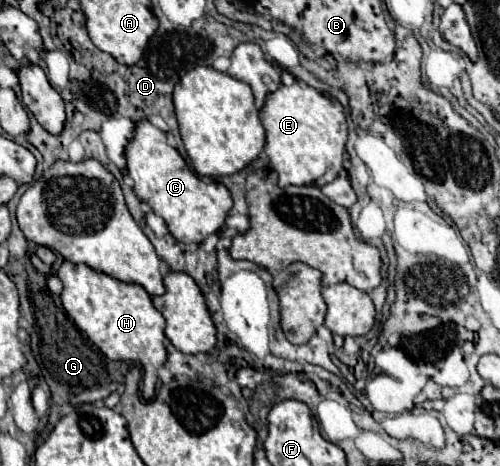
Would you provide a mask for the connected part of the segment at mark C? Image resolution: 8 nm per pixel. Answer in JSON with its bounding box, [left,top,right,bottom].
[125,122,231,244]

